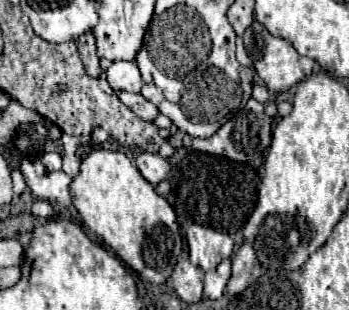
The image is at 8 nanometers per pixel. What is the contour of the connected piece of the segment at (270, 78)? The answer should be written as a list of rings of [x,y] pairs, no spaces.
[[[257,20],[249,26],[249,30],[245,30],[243,44],[245,44],[245,52],[249,54],[249,58],[255,64],[257,74],[261,76],[261,80],[267,84],[267,88],[271,92],[285,92],[317,70],[315,60],[297,54],[297,50],[293,48],[291,42],[285,42],[285,38],[277,38],[277,36],[269,34],[269,30],[265,30],[265,26],[261,26]]]

